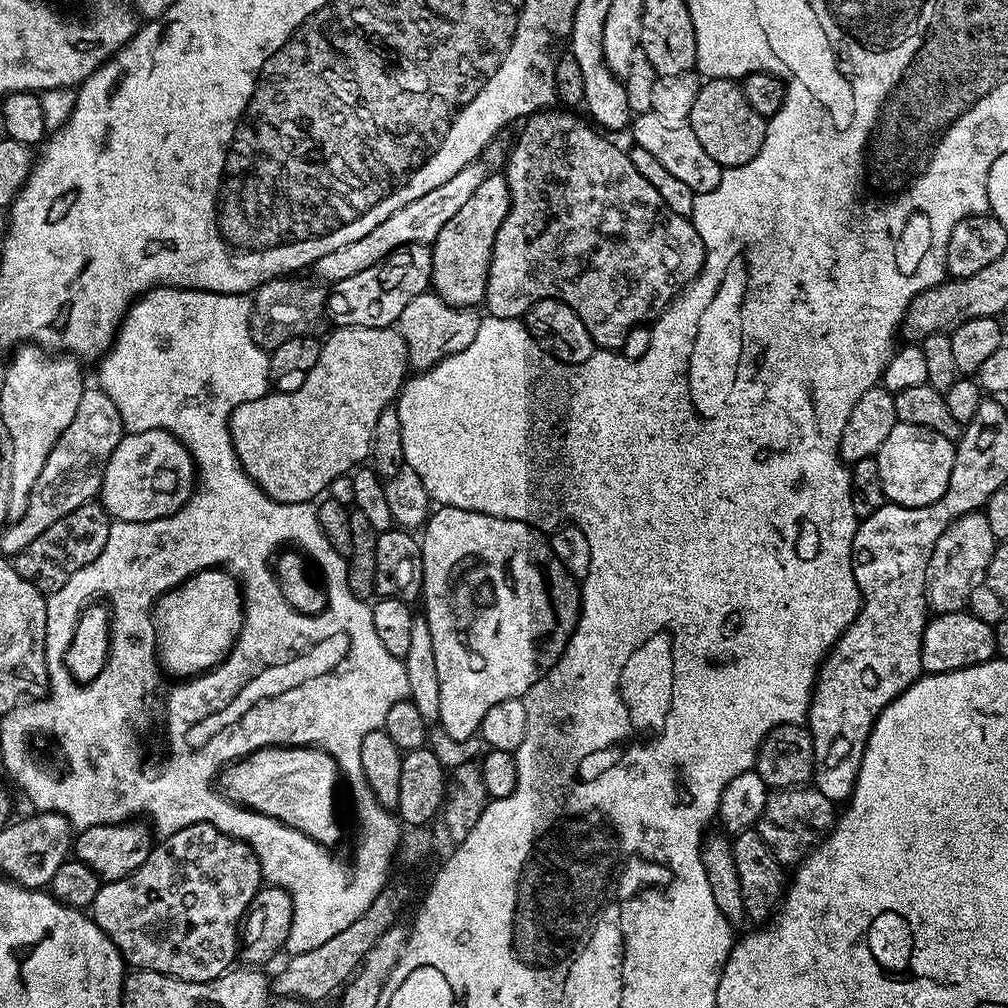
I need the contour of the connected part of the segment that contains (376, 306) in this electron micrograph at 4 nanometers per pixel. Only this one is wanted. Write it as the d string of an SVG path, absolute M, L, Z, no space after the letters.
M409 244L406 250L391 252L386 258L374 262L374 266L366 266L366 270L361 270L359 274L331 285L326 296L326 316L329 321L333 320L333 325L341 328L391 328L399 321L402 310L406 310L410 298L418 298L418 294L429 291L431 283L431 247L426 244Z

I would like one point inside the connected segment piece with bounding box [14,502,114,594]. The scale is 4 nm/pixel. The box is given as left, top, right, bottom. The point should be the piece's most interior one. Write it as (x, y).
(58, 553)

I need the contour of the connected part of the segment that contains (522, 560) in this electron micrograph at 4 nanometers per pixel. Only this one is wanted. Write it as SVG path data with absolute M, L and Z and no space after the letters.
M443 506L437 507L429 515L422 529L422 539L420 540L422 562L424 563L422 615L428 619L430 638L434 638L434 658L438 665L438 714L440 715L438 728L441 728L452 740L468 740L472 735L475 737L479 733L480 723L486 716L486 712L498 702L527 696L528 691L535 684L541 683L542 678L551 673L552 667L556 665L560 655L567 649L572 631L576 629L576 619L580 616L582 599L581 585L578 583L577 577L570 575L566 566L562 566L562 562L558 562L551 543L545 537L543 540L539 535L543 536L529 524L523 524L517 520L503 520L474 510Z

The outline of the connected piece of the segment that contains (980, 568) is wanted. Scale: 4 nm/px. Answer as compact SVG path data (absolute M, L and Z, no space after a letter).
M983 511L959 516L934 542L930 562L926 562L926 590L928 610L932 614L959 612L967 605L972 589L988 571L988 563L996 553L998 541L990 522L986 522Z

